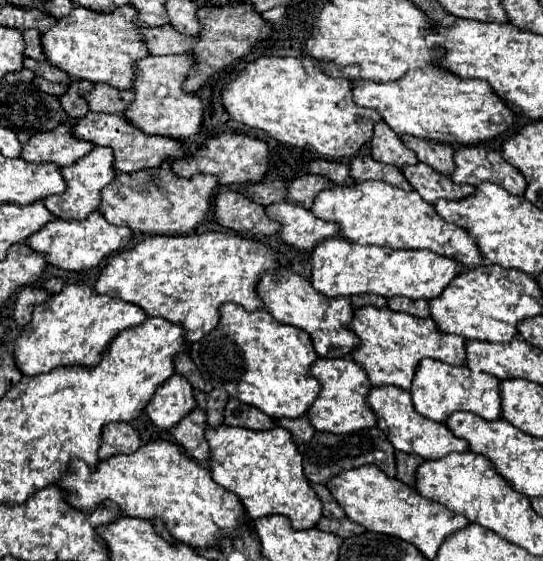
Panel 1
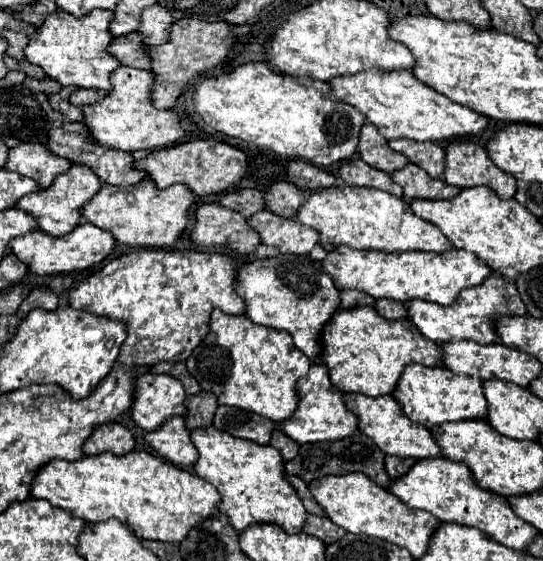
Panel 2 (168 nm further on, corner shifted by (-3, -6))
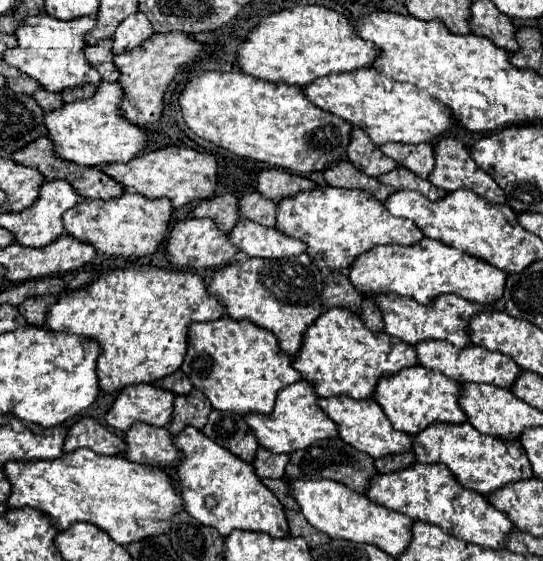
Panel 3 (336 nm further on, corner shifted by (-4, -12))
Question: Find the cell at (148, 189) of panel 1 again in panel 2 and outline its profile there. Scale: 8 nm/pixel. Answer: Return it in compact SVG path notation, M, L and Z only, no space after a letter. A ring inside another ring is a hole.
M144 178L134 186L116 190L114 186L102 184L94 198L82 206L80 214L86 222L110 232L116 242L140 248L170 248L188 224L188 208L192 202L194 194L190 194L186 186L174 184L166 190L158 190L152 180Z

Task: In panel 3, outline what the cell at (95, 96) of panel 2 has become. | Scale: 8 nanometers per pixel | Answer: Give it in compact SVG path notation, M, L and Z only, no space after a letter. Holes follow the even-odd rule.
M83 86L83 88L69 88L69 90L63 90L63 100L65 102L77 102L77 100L87 100L95 94L95 88L91 86Z

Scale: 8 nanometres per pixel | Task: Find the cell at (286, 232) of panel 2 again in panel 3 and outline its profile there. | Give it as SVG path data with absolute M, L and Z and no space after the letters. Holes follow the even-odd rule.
M247 218L239 220L239 224L231 230L229 240L239 250L257 258L289 258L299 256L307 250L305 242L285 236L277 228L255 224L253 220Z

